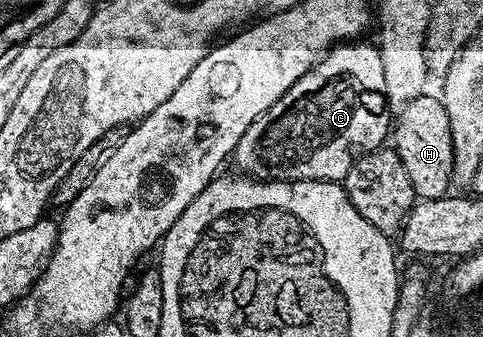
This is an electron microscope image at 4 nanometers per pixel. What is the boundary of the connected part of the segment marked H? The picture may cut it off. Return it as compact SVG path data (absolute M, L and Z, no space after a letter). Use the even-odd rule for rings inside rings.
M420 93L408 99L398 108L399 116L393 119L393 149L401 157L401 165L405 165L405 173L409 173L409 181L413 181L413 189L419 199L442 199L453 187L453 137L449 133L449 115L445 113L445 105L438 94Z

